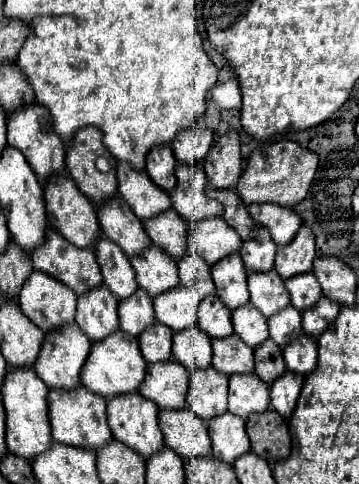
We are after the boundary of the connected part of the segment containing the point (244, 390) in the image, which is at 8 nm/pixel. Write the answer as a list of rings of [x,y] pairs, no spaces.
[[[234,373],[228,377],[228,409],[230,413],[236,413],[242,419],[248,419],[252,413],[264,413],[270,403],[270,387],[260,381],[254,373]]]

